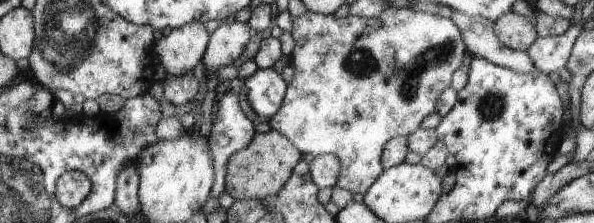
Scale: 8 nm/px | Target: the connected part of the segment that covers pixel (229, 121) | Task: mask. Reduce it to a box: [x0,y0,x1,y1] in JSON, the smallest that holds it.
[209,87,256,198]

